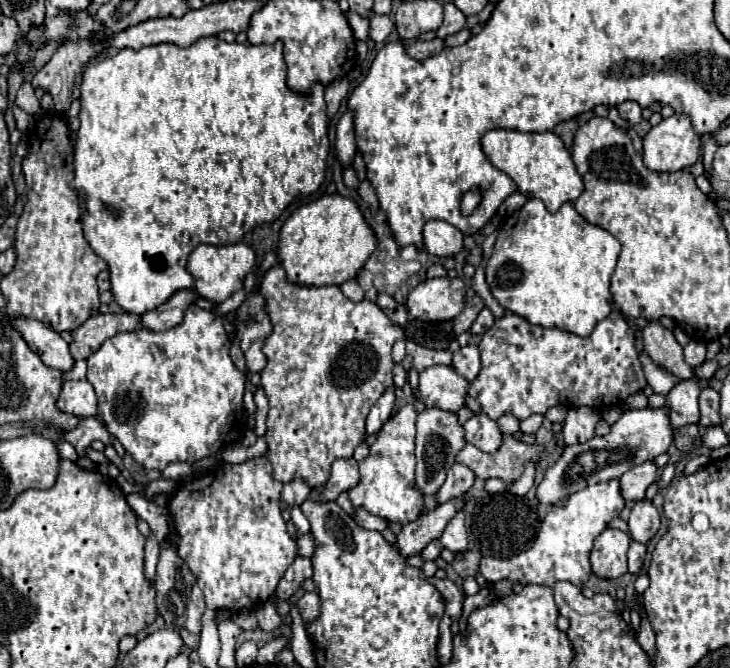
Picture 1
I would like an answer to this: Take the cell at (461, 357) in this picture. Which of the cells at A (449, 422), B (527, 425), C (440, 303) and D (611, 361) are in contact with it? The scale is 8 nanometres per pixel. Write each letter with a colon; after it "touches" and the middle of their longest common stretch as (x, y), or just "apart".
A: apart
B: apart
C: apart
D: touches (480, 361)

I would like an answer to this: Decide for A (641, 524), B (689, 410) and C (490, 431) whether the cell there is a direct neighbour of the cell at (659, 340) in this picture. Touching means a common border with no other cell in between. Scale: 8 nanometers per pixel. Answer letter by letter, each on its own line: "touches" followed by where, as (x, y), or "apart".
A: apart
B: touches (687, 377)
C: apart

